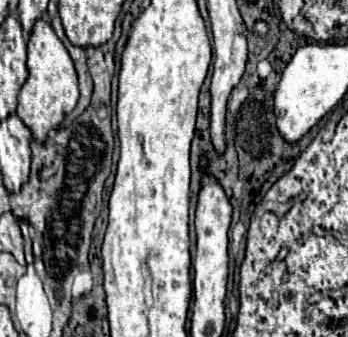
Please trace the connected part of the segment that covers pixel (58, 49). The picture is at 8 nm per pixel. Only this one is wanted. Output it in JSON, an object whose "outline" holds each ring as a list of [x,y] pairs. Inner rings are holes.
{"outline":[[[44,19],[34,25],[28,41],[28,71],[30,75],[20,91],[16,115],[24,121],[38,143],[46,143],[50,129],[58,127],[78,103],[78,77],[66,47],[56,37],[50,23]]]}

